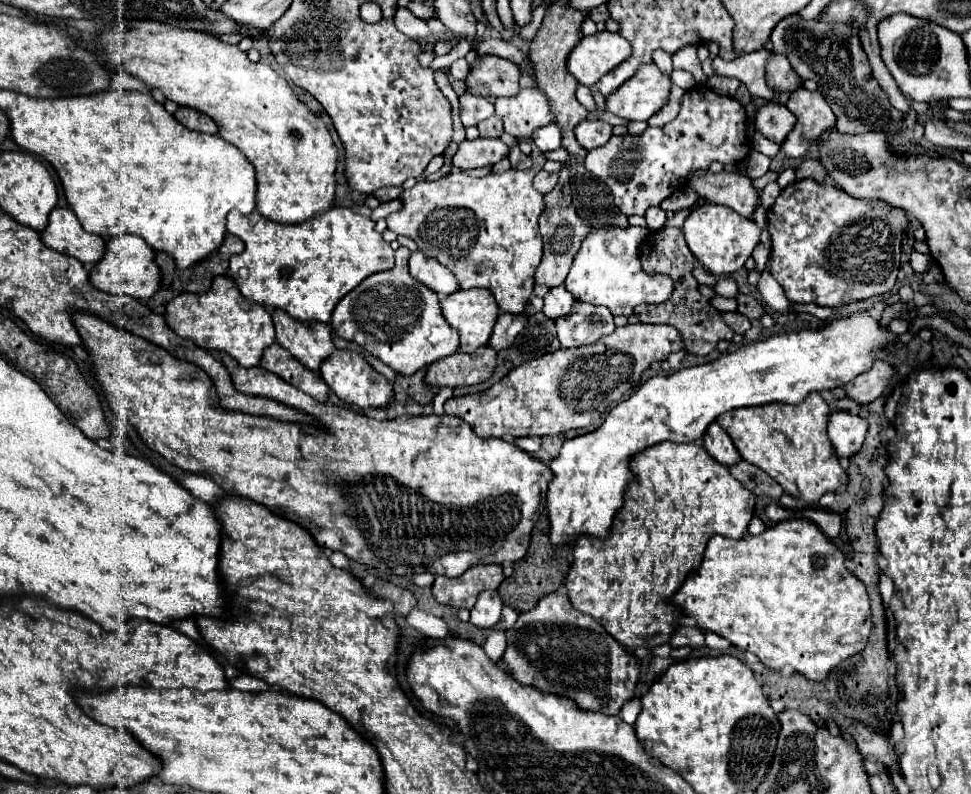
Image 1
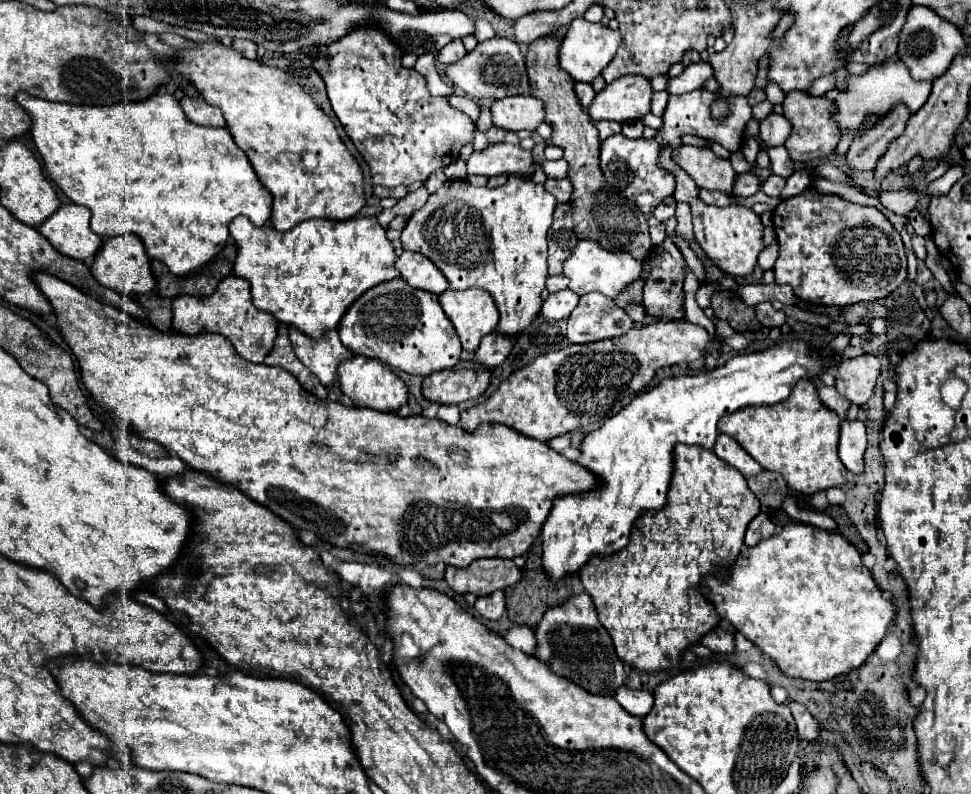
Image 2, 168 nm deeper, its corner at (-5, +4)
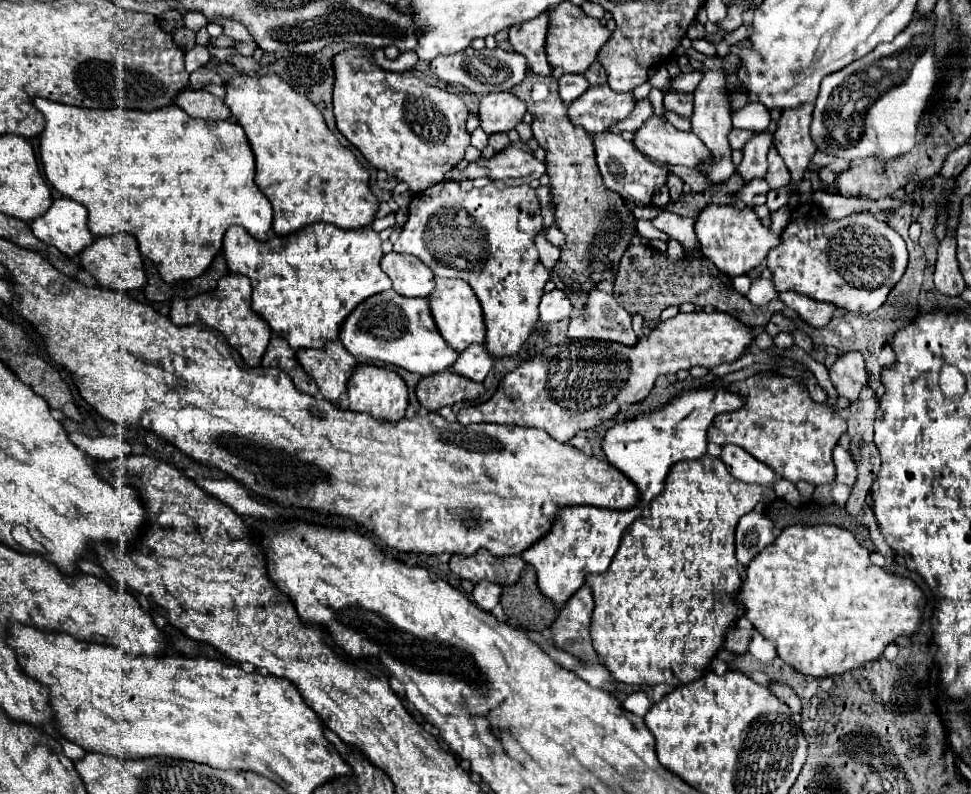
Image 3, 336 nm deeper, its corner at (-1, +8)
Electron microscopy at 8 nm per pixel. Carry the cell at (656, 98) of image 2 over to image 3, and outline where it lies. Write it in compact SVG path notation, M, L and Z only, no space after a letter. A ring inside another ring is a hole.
M708 205L696 219L696 235L702 245L702 255L730 277L746 275L766 259L772 247L782 243L780 235L764 227L750 207L738 209L736 205Z

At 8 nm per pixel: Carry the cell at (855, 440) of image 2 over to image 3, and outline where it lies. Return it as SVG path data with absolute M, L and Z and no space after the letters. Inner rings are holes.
M840 445L834 449L834 465L836 465L836 483L844 483L852 487L856 483L856 463L846 449Z

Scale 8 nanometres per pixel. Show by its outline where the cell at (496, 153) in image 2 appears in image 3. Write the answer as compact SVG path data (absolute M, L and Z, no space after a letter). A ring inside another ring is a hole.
M508 145L492 159L478 159L470 163L464 171L452 169L448 173L448 181L462 183L464 179L488 177L488 179L500 179L506 185L522 185L522 183L540 179L544 173L546 173L546 165L534 159L532 153L518 149L514 145Z

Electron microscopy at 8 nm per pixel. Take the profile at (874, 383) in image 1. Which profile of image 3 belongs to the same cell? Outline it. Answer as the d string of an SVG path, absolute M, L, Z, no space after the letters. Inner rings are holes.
M858 351L844 353L830 367L830 379L840 397L856 401L862 387L866 385L866 365Z

